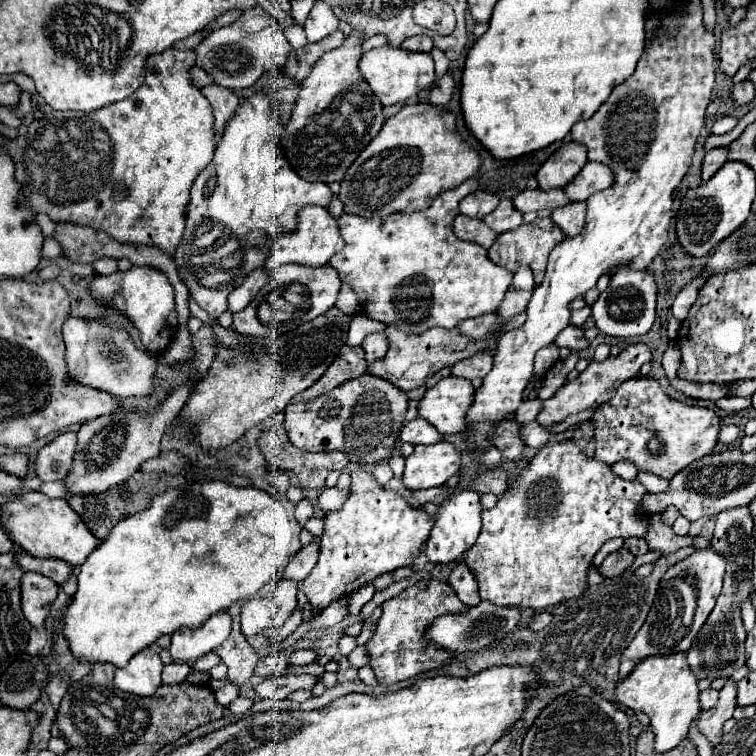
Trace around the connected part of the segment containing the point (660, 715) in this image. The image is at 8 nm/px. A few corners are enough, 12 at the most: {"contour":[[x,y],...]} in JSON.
{"contour":[[684,654],[646,658],[616,686],[650,718],[656,752],[702,712]]}

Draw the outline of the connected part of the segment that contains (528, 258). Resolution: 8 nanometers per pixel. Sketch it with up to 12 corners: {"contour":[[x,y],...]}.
{"contour":[[550,218],[496,236],[488,256],[544,280],[548,254],[568,236]]}

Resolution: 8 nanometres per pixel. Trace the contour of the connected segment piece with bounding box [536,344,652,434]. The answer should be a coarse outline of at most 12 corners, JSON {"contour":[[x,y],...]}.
{"contour":[[630,344],[590,366],[542,404],[552,434],[592,418],[652,354]]}

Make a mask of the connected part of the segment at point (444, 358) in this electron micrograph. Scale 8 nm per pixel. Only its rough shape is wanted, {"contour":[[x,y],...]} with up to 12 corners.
{"contour":[[386,324],[388,352],[366,372],[408,392],[498,336],[470,340],[454,330],[406,334]]}

